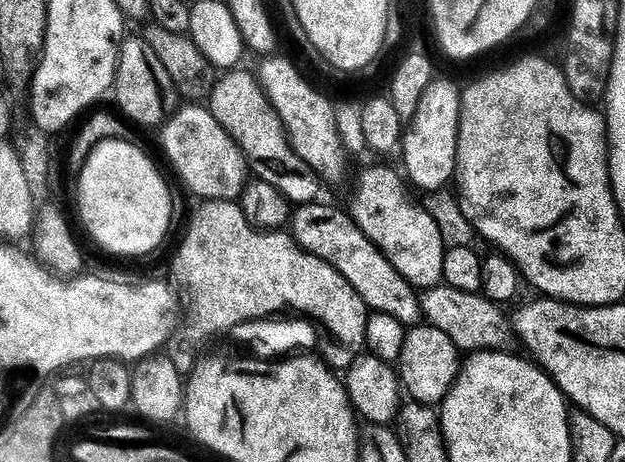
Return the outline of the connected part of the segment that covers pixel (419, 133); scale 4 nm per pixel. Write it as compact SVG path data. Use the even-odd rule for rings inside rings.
M436 79L425 91L421 99L421 107L415 120L410 122L409 132L405 137L407 149L406 176L410 184L420 185L423 191L443 191L452 184L457 173L459 159L459 116L461 115L460 86L451 81ZM411 176L411 179L410 177Z

